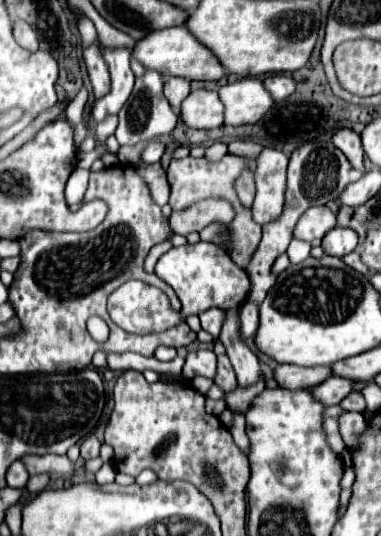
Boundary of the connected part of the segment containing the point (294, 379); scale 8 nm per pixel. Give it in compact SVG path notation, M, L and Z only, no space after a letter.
M278 365L276 367L278 385L288 387L288 389L316 387L330 375L332 375L330 367L296 367L296 365Z

